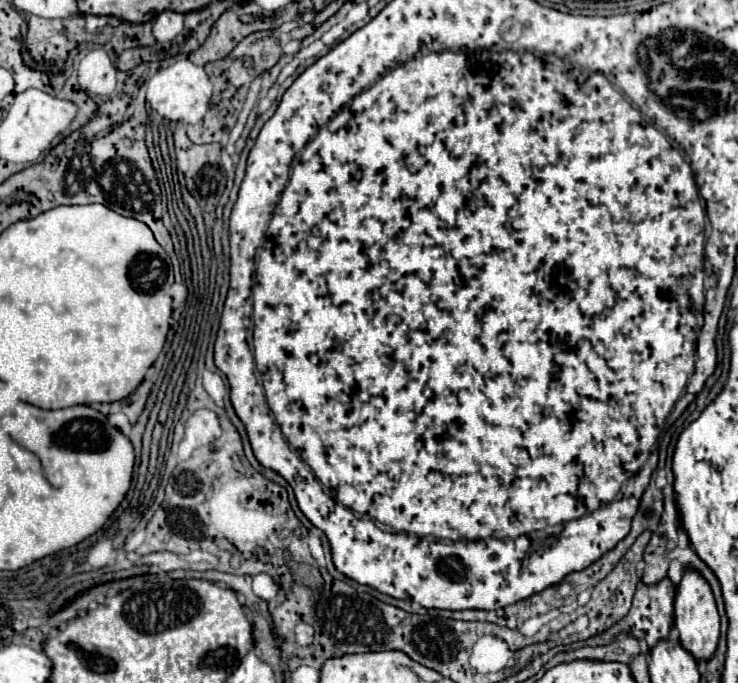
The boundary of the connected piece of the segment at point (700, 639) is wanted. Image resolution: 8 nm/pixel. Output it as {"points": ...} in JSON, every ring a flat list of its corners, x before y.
{"points":[[685,570,681,584,677,586,675,594,675,628,679,630,679,640,691,656,695,656,697,662,711,660,717,642,719,642,719,614,715,606,715,598,711,594,709,584,703,580,703,576,695,570]]}

